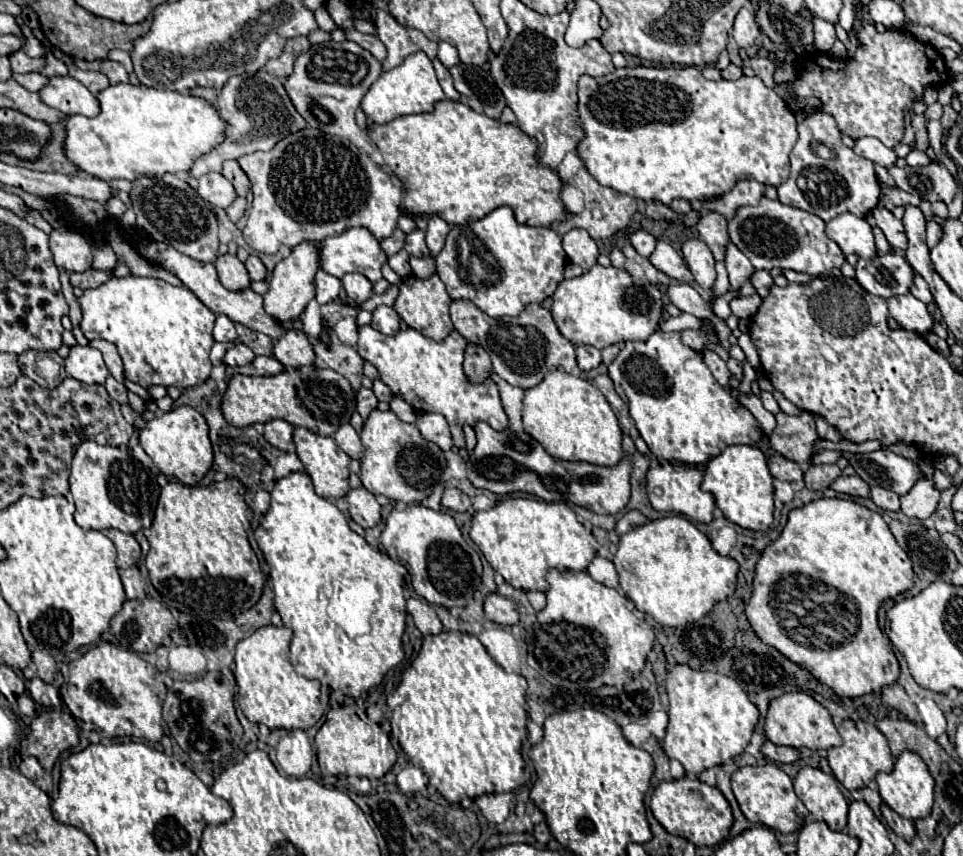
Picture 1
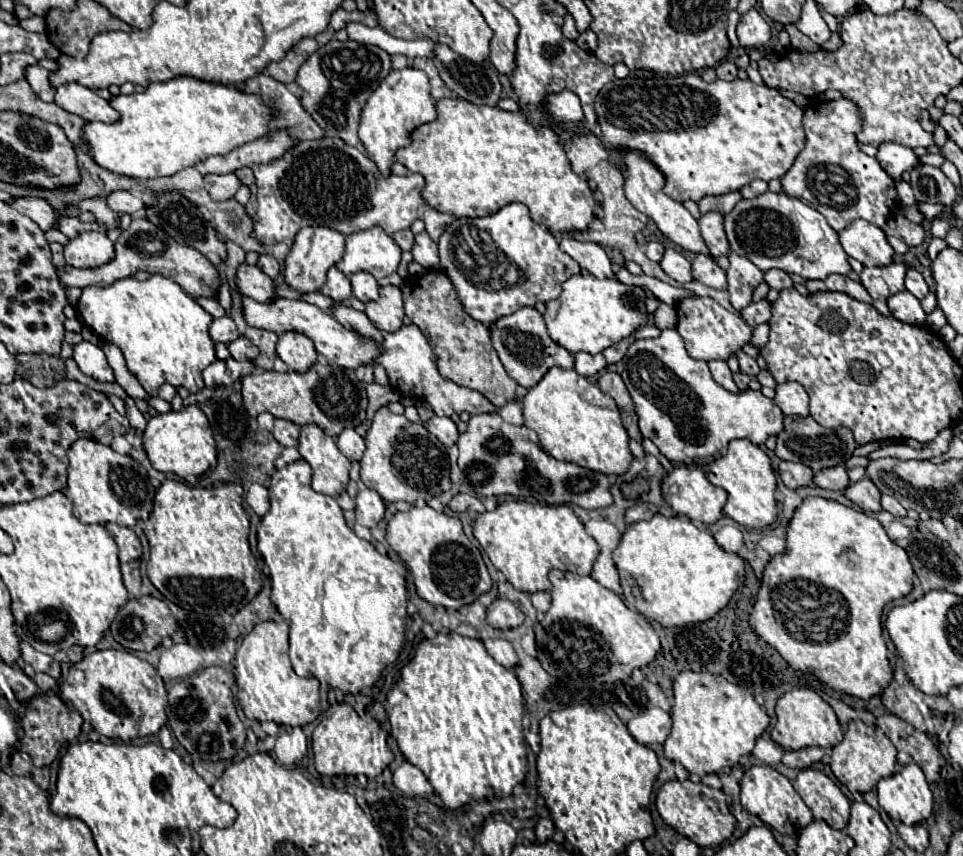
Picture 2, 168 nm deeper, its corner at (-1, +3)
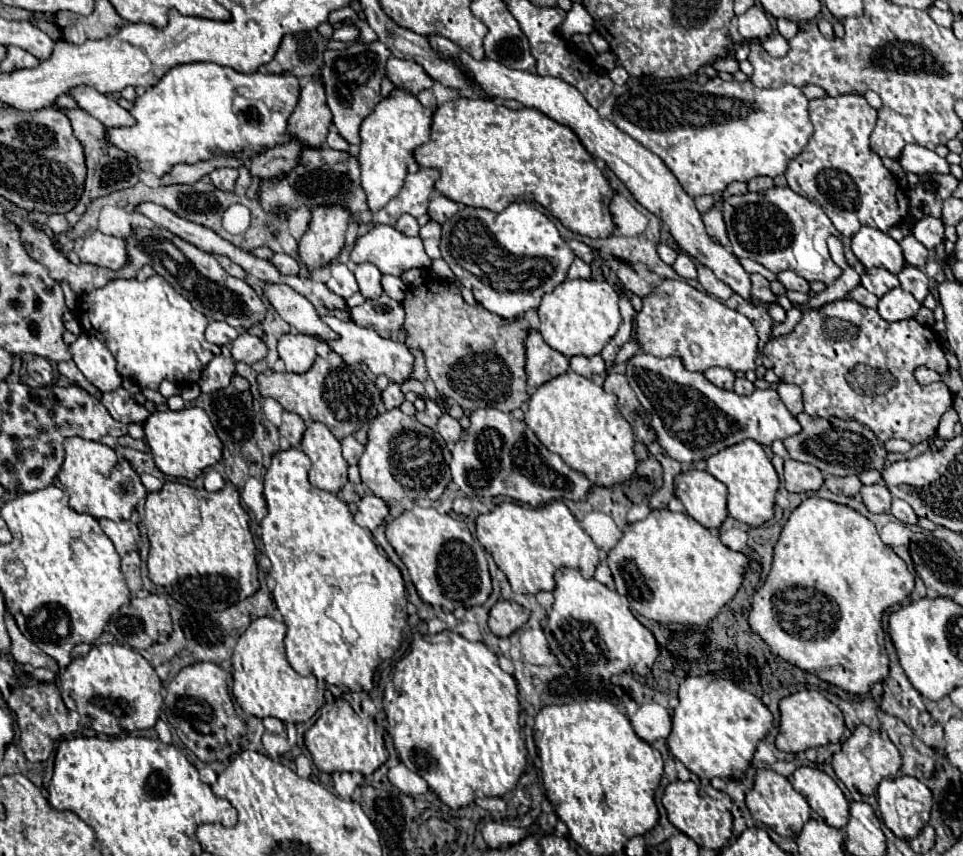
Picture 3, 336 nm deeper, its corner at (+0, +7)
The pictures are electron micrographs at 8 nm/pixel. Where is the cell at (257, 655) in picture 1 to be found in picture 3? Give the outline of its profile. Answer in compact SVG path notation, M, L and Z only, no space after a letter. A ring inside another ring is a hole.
M260 617L250 623L234 647L232 695L240 707L254 717L278 717L284 723L300 723L308 721L320 709L324 697L314 675L302 677L290 667L284 653L284 635L286 625L272 617Z

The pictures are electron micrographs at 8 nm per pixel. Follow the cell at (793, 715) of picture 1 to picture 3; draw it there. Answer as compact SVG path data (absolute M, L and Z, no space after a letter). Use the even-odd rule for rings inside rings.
M798 691L780 701L780 731L776 737L776 747L784 753L800 753L820 745L838 743L844 733L844 715L818 691Z

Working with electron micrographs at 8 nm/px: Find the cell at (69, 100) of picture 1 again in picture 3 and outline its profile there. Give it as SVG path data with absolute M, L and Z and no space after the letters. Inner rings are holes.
M76 87L70 91L70 95L78 101L78 105L86 113L102 121L106 127L132 127L134 125L134 117L126 109L122 109L112 97L102 95L96 89Z

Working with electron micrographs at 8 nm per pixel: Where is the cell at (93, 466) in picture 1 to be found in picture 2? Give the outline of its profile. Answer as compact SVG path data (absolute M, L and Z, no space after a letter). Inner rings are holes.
M77 439L69 447L69 483L67 489L73 497L73 515L81 523L117 523L135 527L139 519L147 521L153 509L155 487L145 469L129 455L119 455L111 447L93 439Z

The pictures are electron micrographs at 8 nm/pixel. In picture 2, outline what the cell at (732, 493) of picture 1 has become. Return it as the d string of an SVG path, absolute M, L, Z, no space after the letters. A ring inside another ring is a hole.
M735 439L729 443L727 455L713 461L707 479L727 491L727 503L723 507L725 515L729 515L733 521L737 521L743 527L749 529L765 529L777 519L777 501L775 501L775 473L771 469L771 461L767 453L753 445L747 439Z

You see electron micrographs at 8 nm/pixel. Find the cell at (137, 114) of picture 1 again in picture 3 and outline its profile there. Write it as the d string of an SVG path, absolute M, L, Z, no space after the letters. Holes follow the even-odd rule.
M188 63L188 65L176 65L172 67L158 85L146 89L142 97L136 97L134 109L130 111L136 119L134 127L122 127L122 129L108 129L106 137L112 145L120 147L122 151L130 153L138 159L142 171L152 171L156 177L162 177L170 171L172 165L178 163L198 163L212 159L218 155L234 155L238 159L252 159L254 155L262 153L264 149L272 149L276 145L290 143L294 137L288 133L288 119L298 103L300 97L300 81L292 73L238 73L230 67L220 67L214 63ZM236 95L246 95L250 99L260 99L270 109L270 121L262 125L244 125L238 121L238 117L232 111L232 99Z

